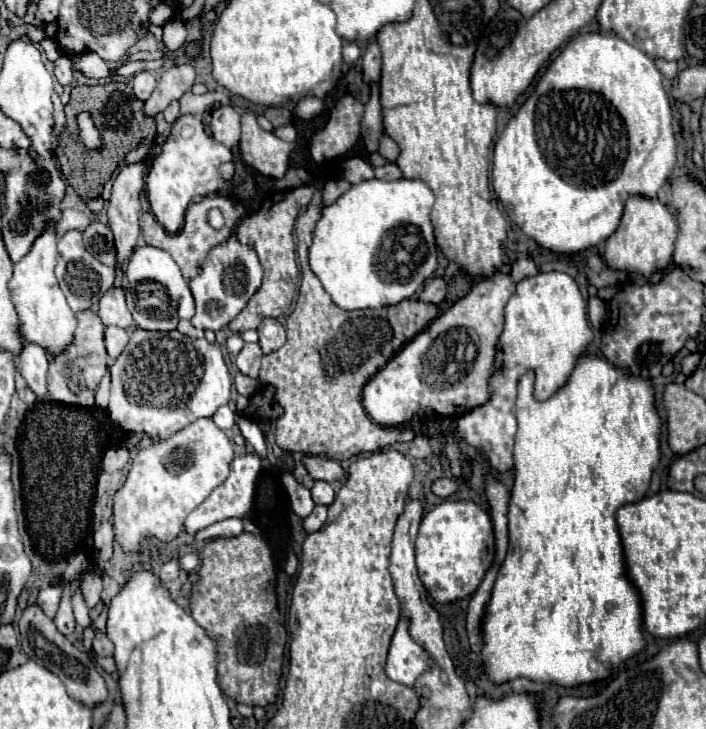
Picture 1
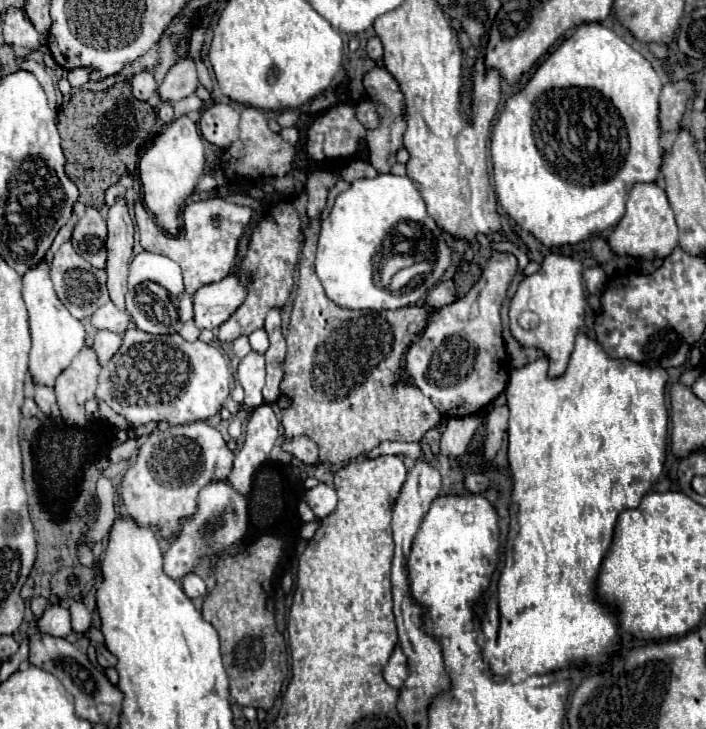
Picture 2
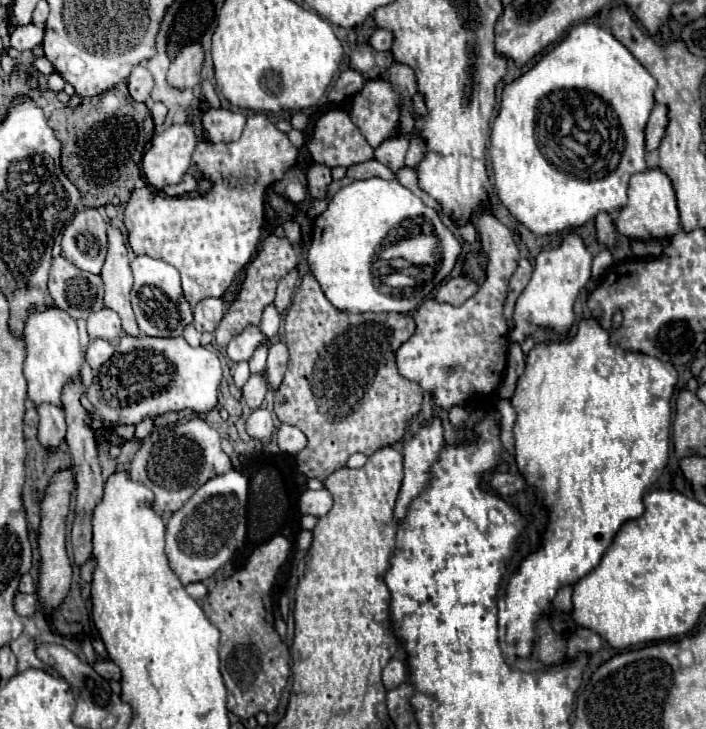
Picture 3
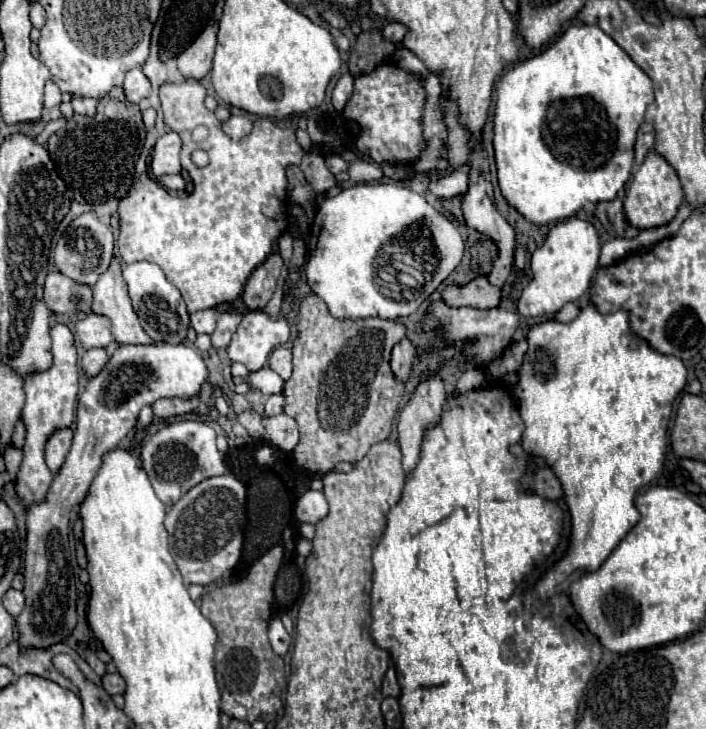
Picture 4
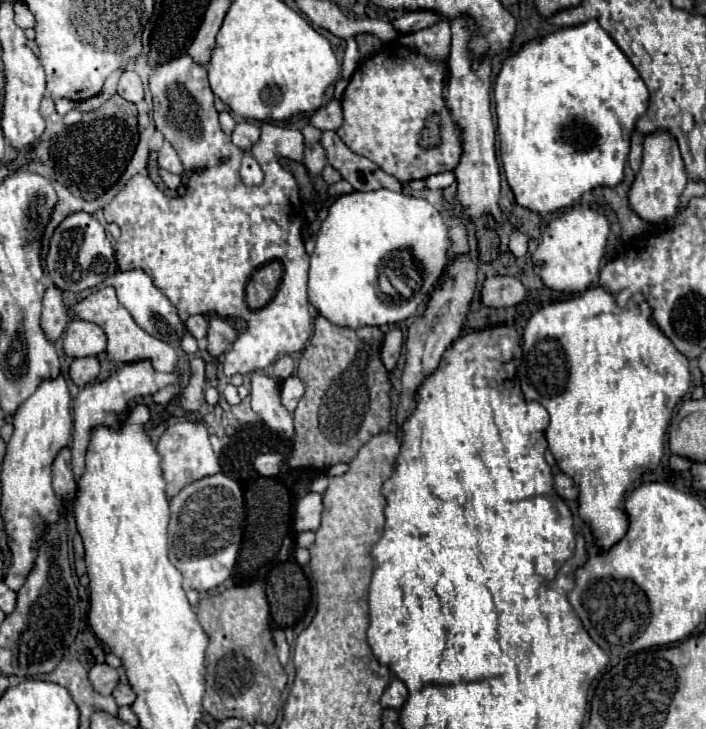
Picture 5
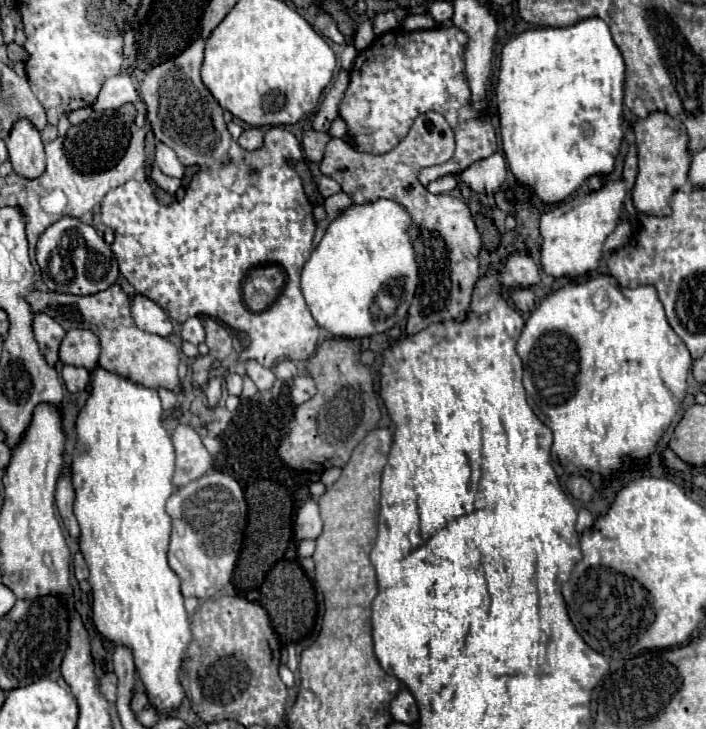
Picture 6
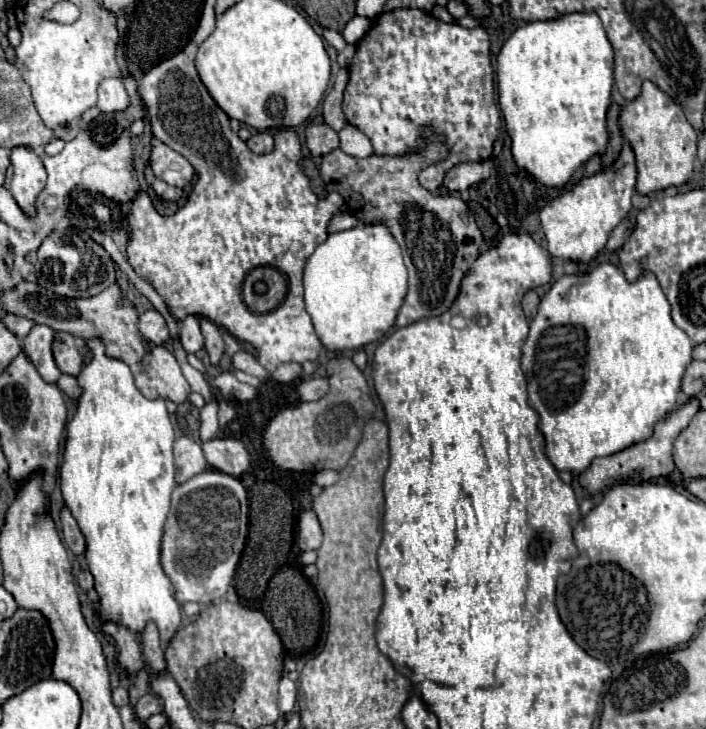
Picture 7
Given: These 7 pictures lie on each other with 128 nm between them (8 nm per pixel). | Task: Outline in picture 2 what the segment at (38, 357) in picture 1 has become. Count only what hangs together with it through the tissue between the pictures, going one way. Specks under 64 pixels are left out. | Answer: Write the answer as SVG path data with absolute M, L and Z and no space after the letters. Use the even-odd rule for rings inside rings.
M36 386L36 396L34 396L38 408L42 414L46 416L56 416L60 414L58 410L58 404L56 404L56 396L54 396L54 390L46 388L46 386Z

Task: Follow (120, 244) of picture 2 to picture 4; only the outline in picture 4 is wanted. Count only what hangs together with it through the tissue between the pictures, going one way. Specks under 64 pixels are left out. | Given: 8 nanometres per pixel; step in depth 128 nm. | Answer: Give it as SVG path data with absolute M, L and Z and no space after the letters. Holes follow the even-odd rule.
M112 260L110 268L100 276L94 286L92 312L98 316L108 316L112 322L114 342L124 344L154 344L154 340L144 332L132 310L126 284L122 280L120 260Z

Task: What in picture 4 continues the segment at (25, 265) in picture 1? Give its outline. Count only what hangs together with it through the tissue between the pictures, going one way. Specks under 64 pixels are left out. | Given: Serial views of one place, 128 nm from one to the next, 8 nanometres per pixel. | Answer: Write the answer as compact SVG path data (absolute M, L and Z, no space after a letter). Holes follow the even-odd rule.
M56 324L50 330L52 336L52 354L54 364L50 370L26 376L24 380L24 392L26 392L26 404L22 408L22 422L26 426L26 438L24 438L24 458L16 472L16 496L22 502L22 506L32 506L36 500L44 500L44 492L48 492L48 484L52 484L52 474L48 466L44 464L44 444L48 442L48 436L56 432L56 428L70 428L74 422L74 402L78 396L78 366L76 366L76 346L74 336L68 326Z

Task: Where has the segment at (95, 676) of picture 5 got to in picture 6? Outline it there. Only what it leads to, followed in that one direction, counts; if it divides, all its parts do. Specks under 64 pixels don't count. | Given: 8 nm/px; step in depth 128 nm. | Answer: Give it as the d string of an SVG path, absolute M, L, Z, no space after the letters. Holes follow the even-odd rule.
M106 674L98 682L100 682L100 692L108 698L108 702L116 702L116 686L118 686L116 674Z

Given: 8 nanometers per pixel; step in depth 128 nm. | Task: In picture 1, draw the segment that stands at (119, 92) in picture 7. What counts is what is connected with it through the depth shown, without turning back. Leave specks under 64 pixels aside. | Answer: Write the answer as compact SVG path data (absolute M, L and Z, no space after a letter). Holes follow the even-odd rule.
M138 72L134 74L134 80L132 80L132 86L134 86L134 94L140 98L140 100L148 100L148 96L154 92L156 88L156 78L152 72Z

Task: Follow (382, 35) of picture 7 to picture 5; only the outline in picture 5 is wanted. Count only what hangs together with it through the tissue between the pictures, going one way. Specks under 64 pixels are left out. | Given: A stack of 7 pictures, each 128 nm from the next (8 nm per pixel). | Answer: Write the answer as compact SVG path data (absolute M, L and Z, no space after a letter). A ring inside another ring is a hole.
M392 40L384 44L382 50L360 62L356 68L344 96L342 96L342 110L344 110L344 122L338 128L338 136L348 144L348 148L374 164L378 164L384 172L392 174L394 178L402 182L410 180L426 180L428 176L452 172L462 156L462 132L460 126L452 120L452 114L448 112L448 106L444 102L444 84L448 78L448 60L436 62L420 52L414 52L412 48ZM430 112L438 112L442 116L442 144L434 150L424 150L418 146L420 130L424 128L424 118Z

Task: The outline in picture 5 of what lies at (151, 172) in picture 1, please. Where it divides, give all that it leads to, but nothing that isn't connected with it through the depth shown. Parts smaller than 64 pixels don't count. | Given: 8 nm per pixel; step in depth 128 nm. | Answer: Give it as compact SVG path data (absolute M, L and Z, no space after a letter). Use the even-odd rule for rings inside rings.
M164 142L164 146L158 152L158 166L172 172L172 174L182 174L184 172L184 166L182 166L176 150L168 142Z

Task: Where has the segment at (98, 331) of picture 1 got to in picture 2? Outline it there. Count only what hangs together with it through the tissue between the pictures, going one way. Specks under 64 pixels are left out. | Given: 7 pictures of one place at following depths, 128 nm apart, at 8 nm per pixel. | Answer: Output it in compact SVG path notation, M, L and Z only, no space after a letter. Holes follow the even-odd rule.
M84 346L82 352L72 360L72 364L58 376L54 392L58 398L58 406L62 418L68 424L76 424L82 428L86 424L84 402L94 398L96 378L100 374L100 364L92 348Z

